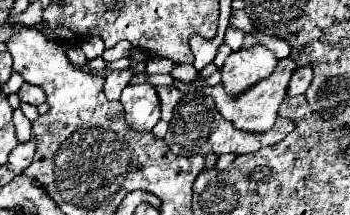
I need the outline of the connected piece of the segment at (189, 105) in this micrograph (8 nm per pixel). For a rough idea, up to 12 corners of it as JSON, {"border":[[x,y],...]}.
{"border":[[211,96],[175,106],[165,142],[179,156],[253,154],[295,124],[277,118],[263,134],[239,132]]}

